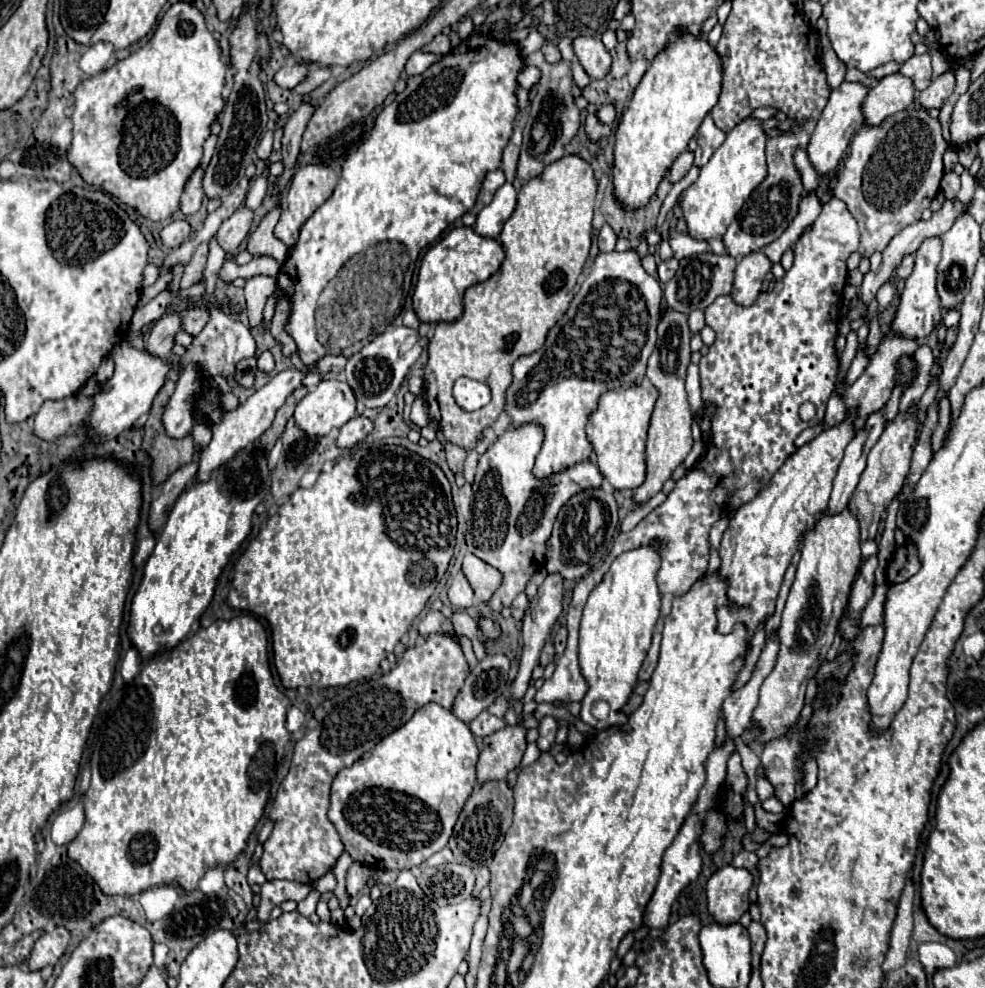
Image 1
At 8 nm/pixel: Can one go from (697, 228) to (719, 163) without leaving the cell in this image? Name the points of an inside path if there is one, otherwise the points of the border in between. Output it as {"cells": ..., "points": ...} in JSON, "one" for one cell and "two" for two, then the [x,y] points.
{"cells":"one","points":[[714,217]]}

